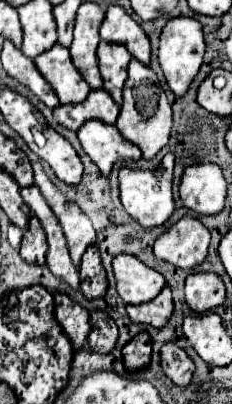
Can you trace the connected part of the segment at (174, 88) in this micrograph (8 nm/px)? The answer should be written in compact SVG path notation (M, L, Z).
M171 18L163 32L161 32L161 40L159 40L159 64L161 70L165 74L165 80L171 88L171 92L181 98L187 94L193 78L197 76L201 62L203 62L203 54L205 54L205 40L203 40L203 30L201 24L195 18Z

